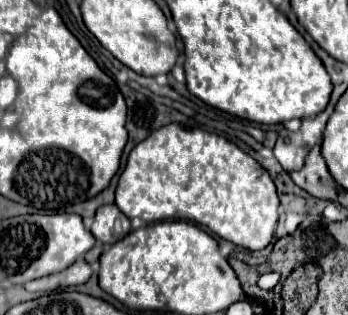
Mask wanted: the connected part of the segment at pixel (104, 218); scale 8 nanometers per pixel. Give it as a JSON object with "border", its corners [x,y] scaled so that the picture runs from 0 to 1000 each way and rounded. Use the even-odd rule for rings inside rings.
{"border":[[[299,651],[276,670],[259,733],[282,765],[322,778],[368,746],[374,695],[356,689],[356,676],[345,676],[345,663],[333,651]]]}

